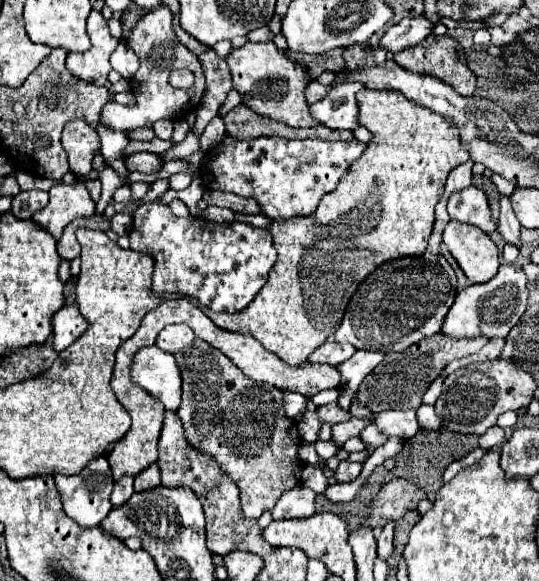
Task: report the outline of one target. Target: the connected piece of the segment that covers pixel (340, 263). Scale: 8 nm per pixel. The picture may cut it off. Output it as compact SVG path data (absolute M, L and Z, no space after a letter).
M364 89L358 93L358 103L362 127L374 133L372 143L350 167L346 177L342 177L338 187L324 195L314 215L270 223L268 231L272 233L278 261L254 301L234 315L220 315L200 305L218 327L256 337L266 349L290 365L304 363L318 345L336 333L352 293L380 263L406 255L422 255L426 251L434 225L434 207L442 199L446 177L462 161L468 161L468 151L460 143L458 129L442 115L412 105L402 93Z

